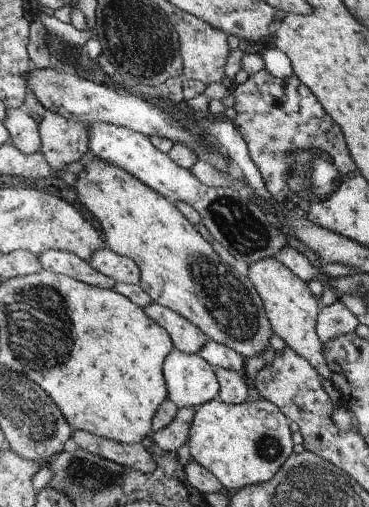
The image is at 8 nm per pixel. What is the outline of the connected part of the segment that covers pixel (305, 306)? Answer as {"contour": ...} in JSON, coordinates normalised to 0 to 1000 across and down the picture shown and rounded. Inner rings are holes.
{"contour":[[[724,507],[675,525],[672,544],[713,594],[724,627],[743,659],[775,675],[810,702],[886,750],[900,750],[900,734],[886,722],[878,682],[856,657],[856,639],[870,600],[837,568],[835,556],[816,552],[786,529],[745,507]]]}

